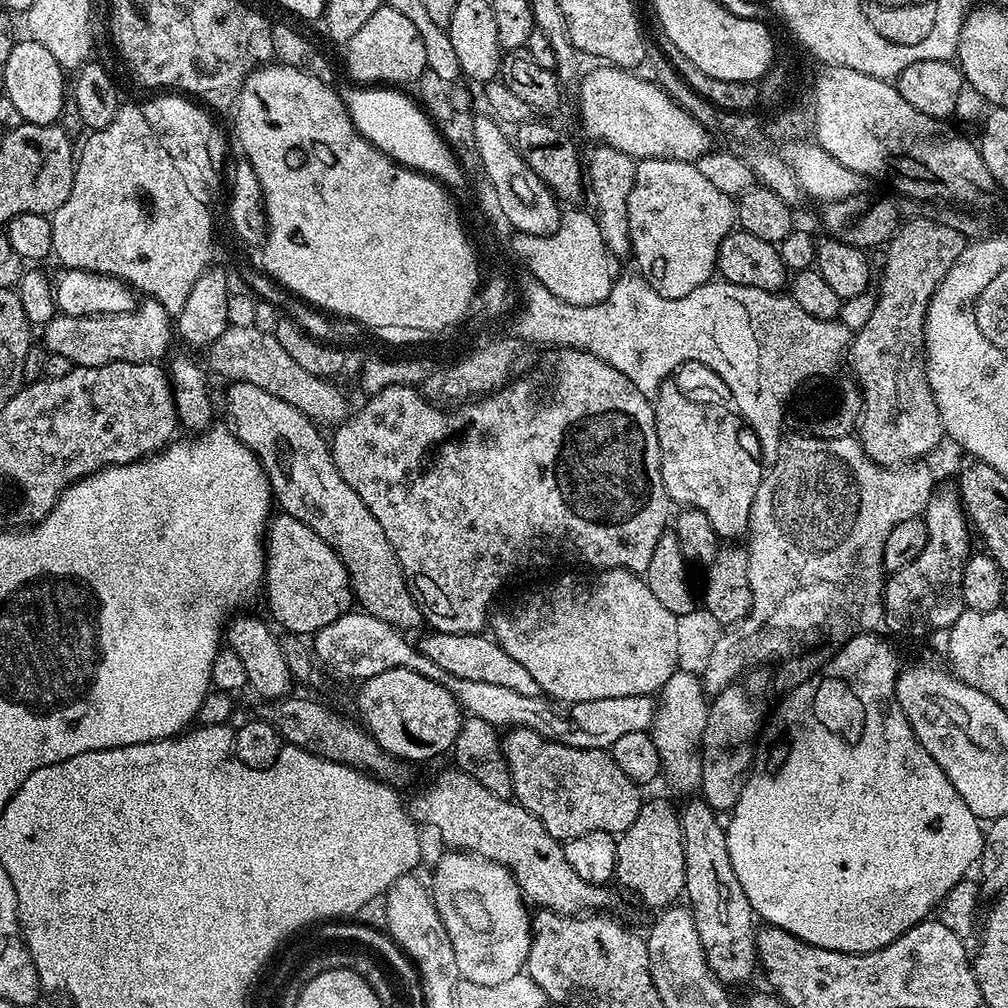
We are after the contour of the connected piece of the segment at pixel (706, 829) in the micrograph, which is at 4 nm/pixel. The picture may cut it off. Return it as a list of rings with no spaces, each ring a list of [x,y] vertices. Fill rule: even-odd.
[[[688,798],[679,809],[684,843],[686,878],[684,896],[692,909],[694,926],[698,926],[698,938],[710,970],[725,986],[744,984],[758,972],[756,954],[757,917],[730,866],[728,833],[721,817],[703,798]],[[696,799],[696,800],[692,800]]]

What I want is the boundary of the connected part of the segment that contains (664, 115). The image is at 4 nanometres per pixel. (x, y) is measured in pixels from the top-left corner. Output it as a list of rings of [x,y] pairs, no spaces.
[[[596,66],[593,72],[585,71],[578,80],[578,87],[580,86],[580,124],[584,127],[584,132],[588,136],[593,136],[593,141],[609,144],[614,146],[614,150],[622,150],[626,154],[636,157],[637,161],[649,160],[650,158],[666,158],[667,160],[690,160],[697,161],[700,157],[705,156],[707,152],[713,147],[712,140],[708,137],[708,132],[699,124],[698,121],[692,120],[692,116],[684,108],[679,108],[662,89],[656,84],[651,84],[648,80],[643,80],[642,77],[636,76],[635,71],[617,68],[615,66]]]

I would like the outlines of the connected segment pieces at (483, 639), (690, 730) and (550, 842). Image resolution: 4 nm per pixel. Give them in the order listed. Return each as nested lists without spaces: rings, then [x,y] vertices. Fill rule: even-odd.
[[[435,630],[425,631],[425,636],[418,640],[420,652],[430,658],[436,665],[442,666],[449,674],[457,678],[466,678],[469,681],[490,682],[491,685],[506,686],[515,693],[532,696],[541,695],[538,682],[530,670],[525,670],[518,661],[510,658],[506,650],[496,643],[491,635],[478,632],[463,632],[462,634],[450,634]]]
[[[676,671],[658,693],[658,703],[655,705],[655,716],[650,731],[654,738],[654,746],[660,755],[663,779],[668,779],[678,791],[688,792],[684,794],[695,793],[700,787],[700,743],[706,730],[708,705],[701,677],[695,672]]]
[[[449,766],[445,772],[438,773],[433,778],[432,784],[426,785],[413,798],[412,804],[410,800],[410,815],[421,825],[429,824],[430,827],[436,828],[437,834],[448,843],[449,849],[476,852],[482,858],[498,862],[511,870],[516,884],[524,893],[525,901],[533,905],[536,903],[537,909],[560,912],[564,916],[575,916],[603,909],[600,907],[608,900],[607,887],[591,884],[578,878],[578,874],[574,874],[574,866],[566,862],[563,843],[553,838],[546,830],[546,826],[542,826],[542,822],[534,818],[534,814],[530,814],[530,810],[526,810],[515,799],[498,798],[498,794],[486,790],[486,786],[482,786],[477,780],[470,778],[470,774],[461,772],[455,766]]]

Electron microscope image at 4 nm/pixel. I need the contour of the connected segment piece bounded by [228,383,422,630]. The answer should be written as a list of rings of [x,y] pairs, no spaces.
[[[233,383],[228,392],[228,416],[230,427],[237,438],[246,445],[260,460],[264,473],[268,475],[268,486],[277,505],[280,504],[287,515],[298,518],[322,542],[326,542],[338,554],[348,574],[348,583],[352,586],[355,603],[368,615],[389,623],[399,630],[416,628],[422,624],[422,612],[408,581],[404,579],[404,571],[394,554],[394,546],[390,546],[390,538],[378,526],[378,518],[366,510],[366,502],[346,486],[342,474],[338,474],[338,466],[334,466],[332,449],[321,429],[306,414],[294,410],[290,402],[282,402],[282,398],[274,398],[274,394],[266,394],[266,390],[258,390],[258,386]]]

